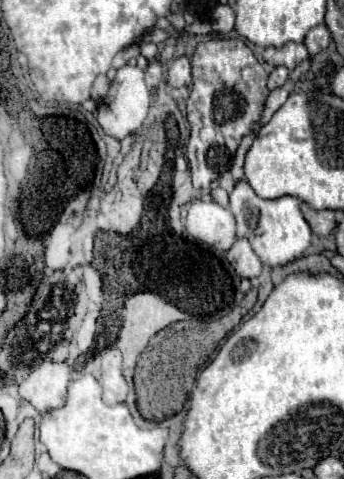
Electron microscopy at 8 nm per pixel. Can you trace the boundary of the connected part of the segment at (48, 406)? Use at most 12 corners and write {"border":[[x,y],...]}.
{"border":[[41,361],[19,385],[39,413],[65,405],[69,373]]}

